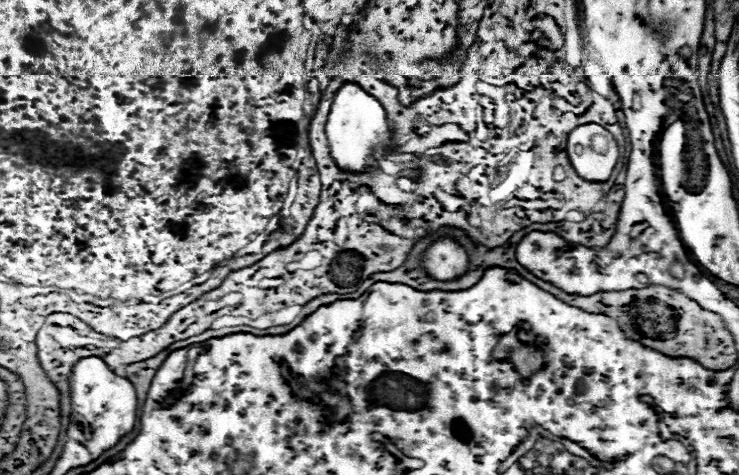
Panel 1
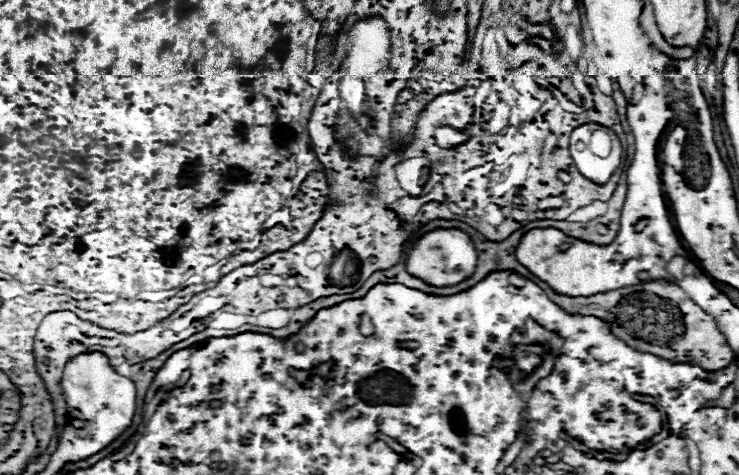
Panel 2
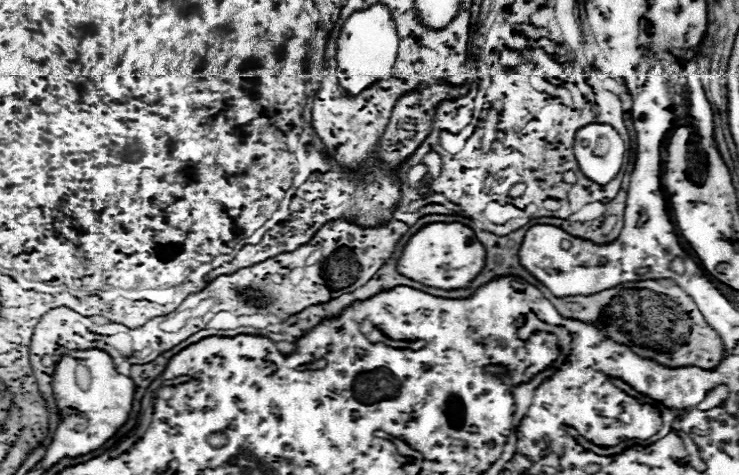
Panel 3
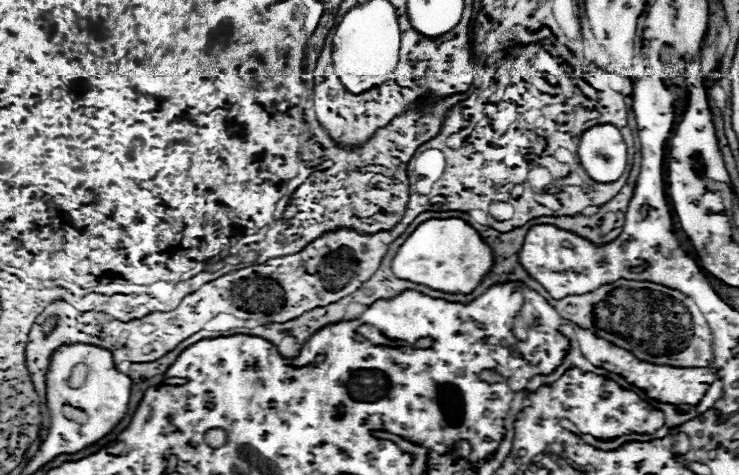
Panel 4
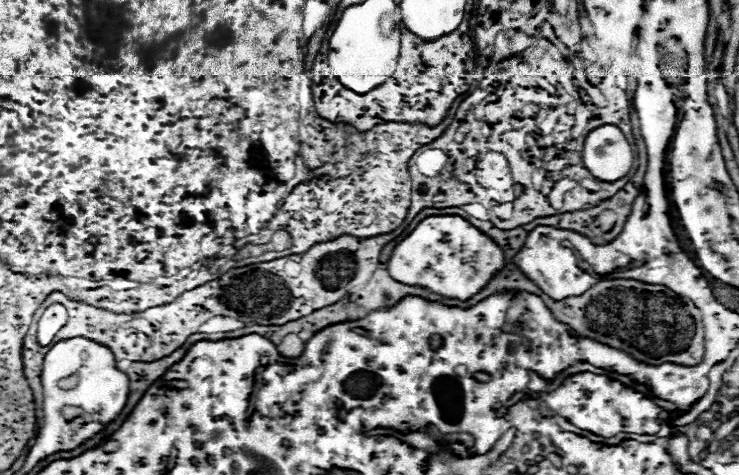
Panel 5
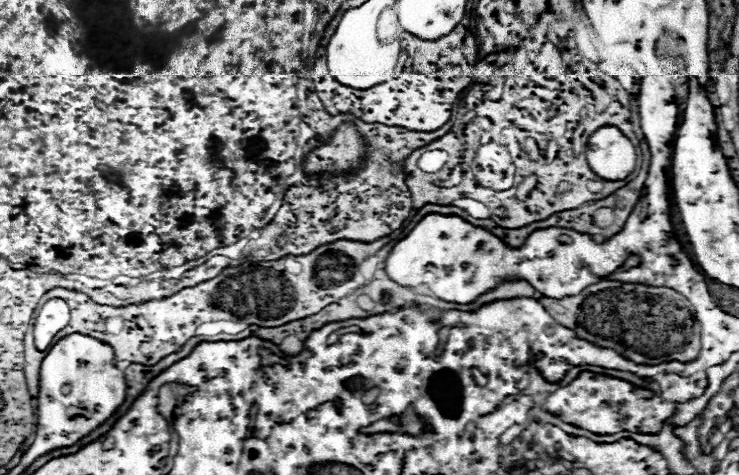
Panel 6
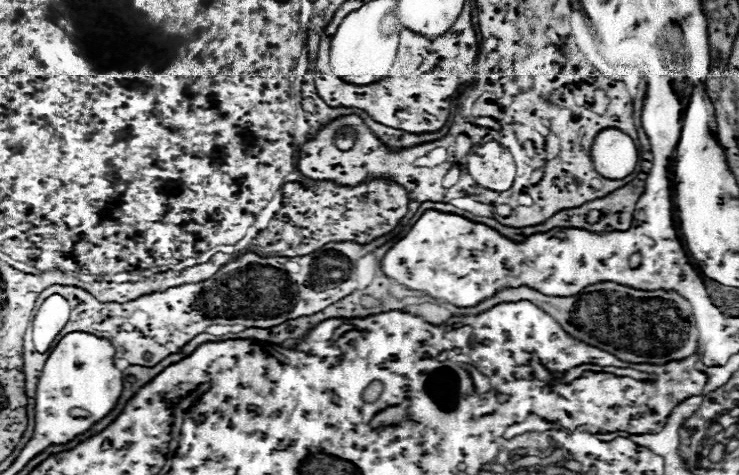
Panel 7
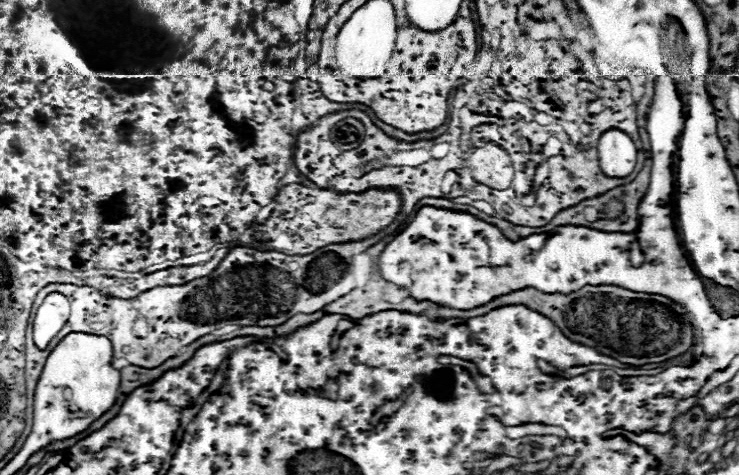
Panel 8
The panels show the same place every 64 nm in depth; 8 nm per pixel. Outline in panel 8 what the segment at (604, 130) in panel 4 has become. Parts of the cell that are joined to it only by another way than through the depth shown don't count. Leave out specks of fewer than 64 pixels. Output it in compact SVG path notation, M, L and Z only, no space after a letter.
M606 130L598 140L598 162L600 170L608 178L624 178L636 166L638 150L628 134L622 130Z

